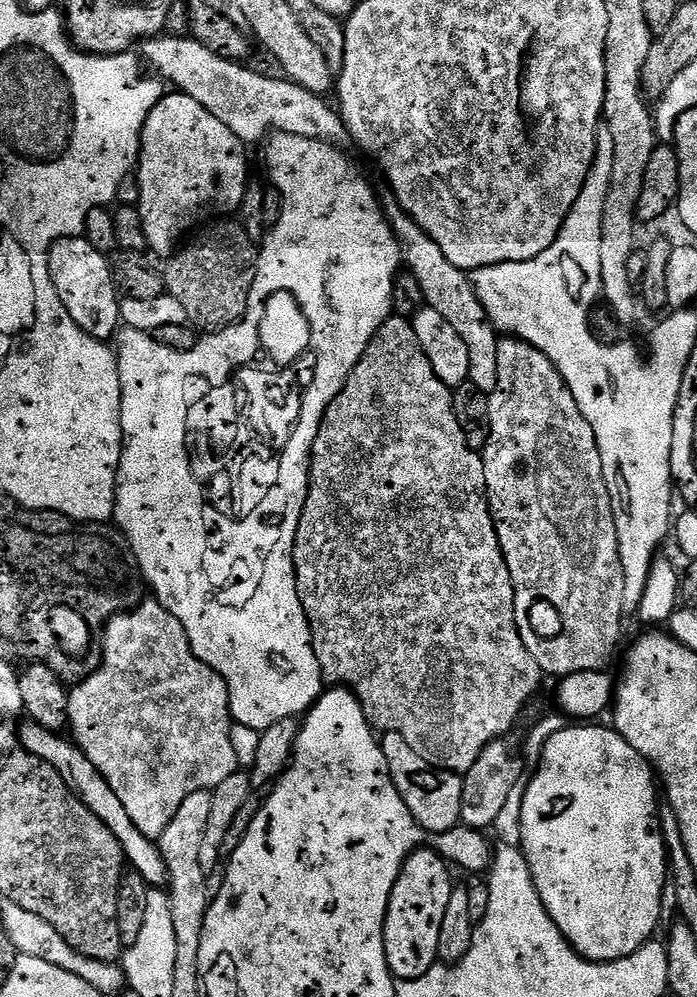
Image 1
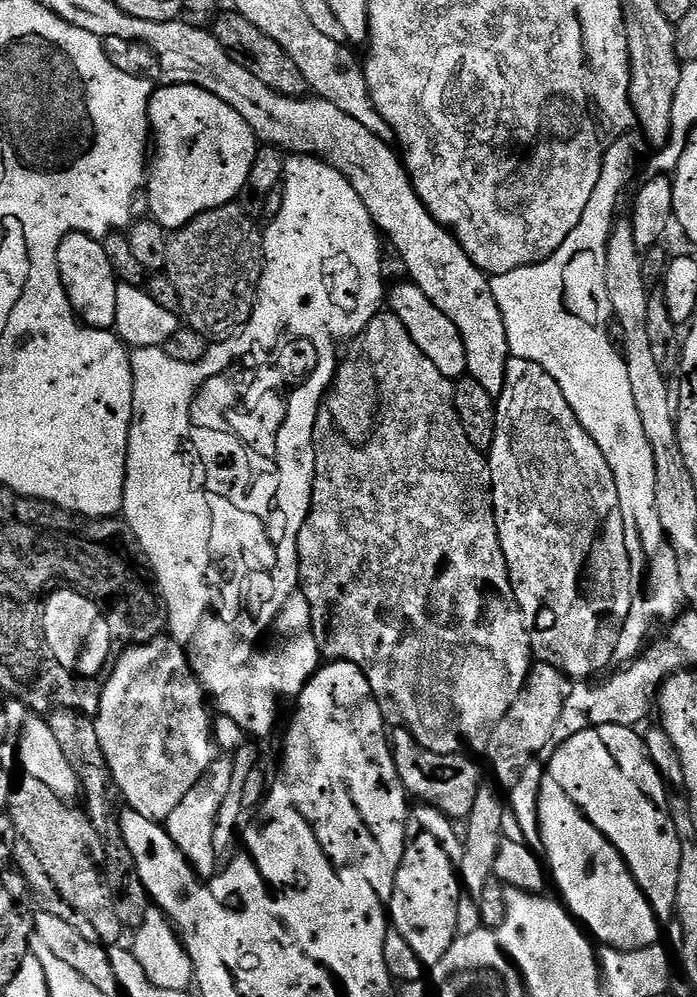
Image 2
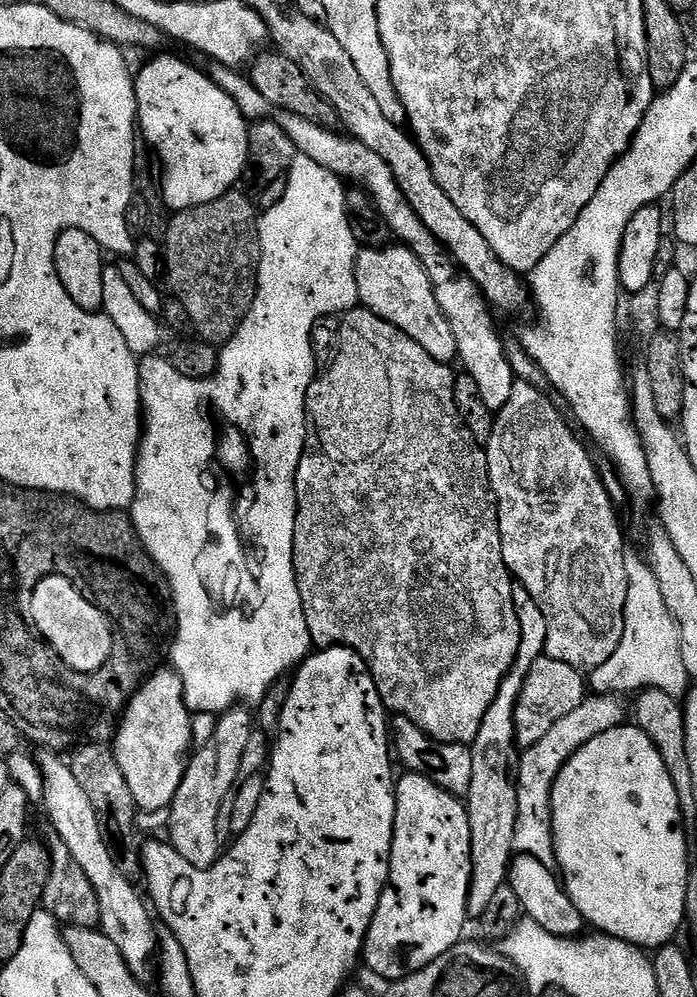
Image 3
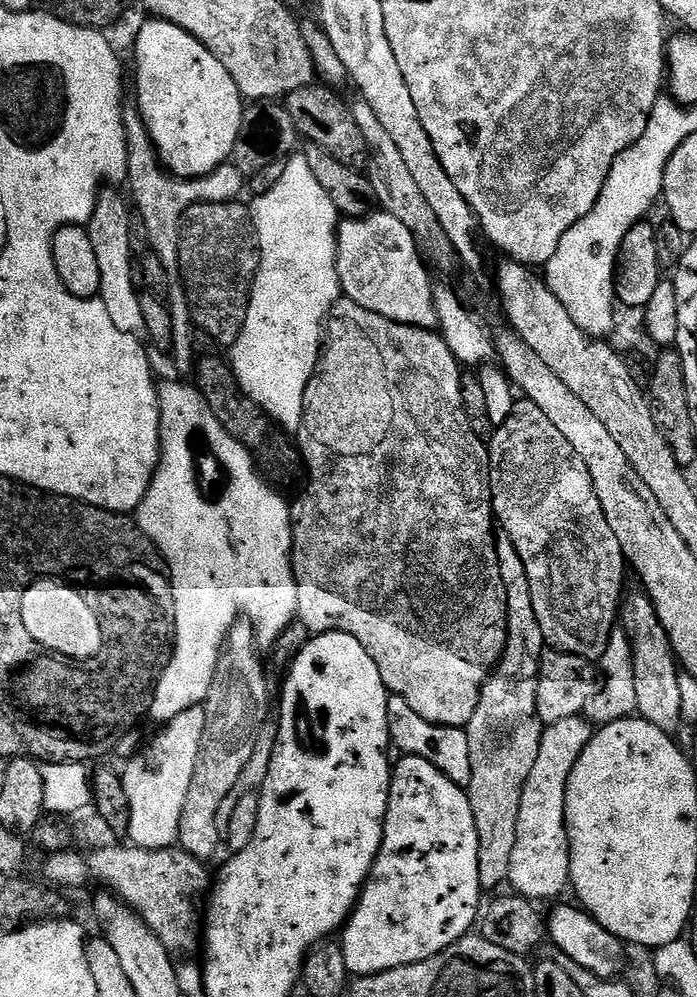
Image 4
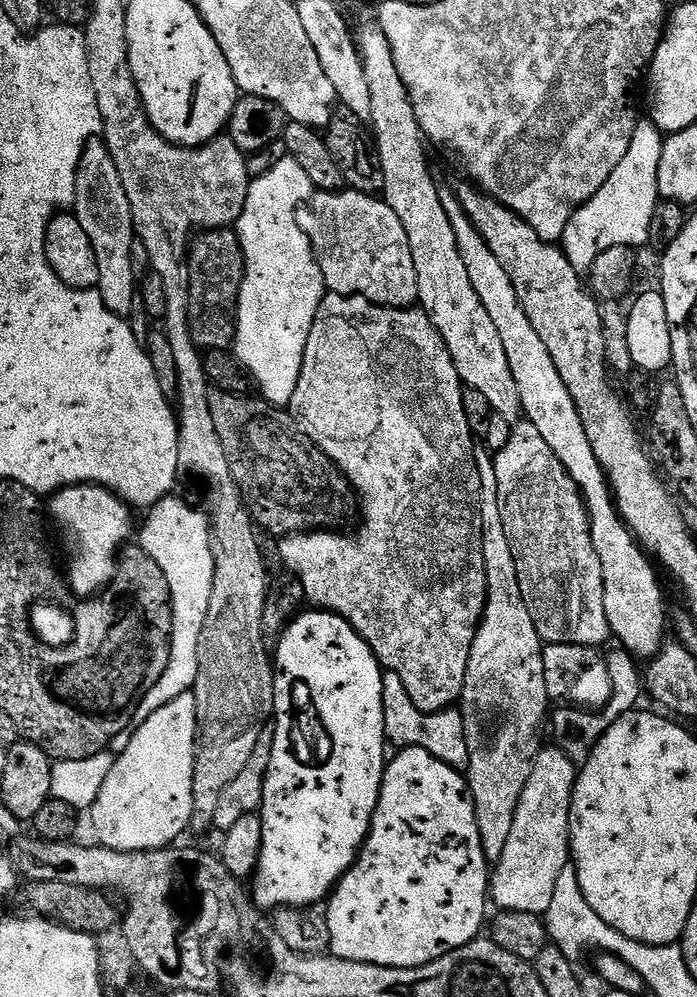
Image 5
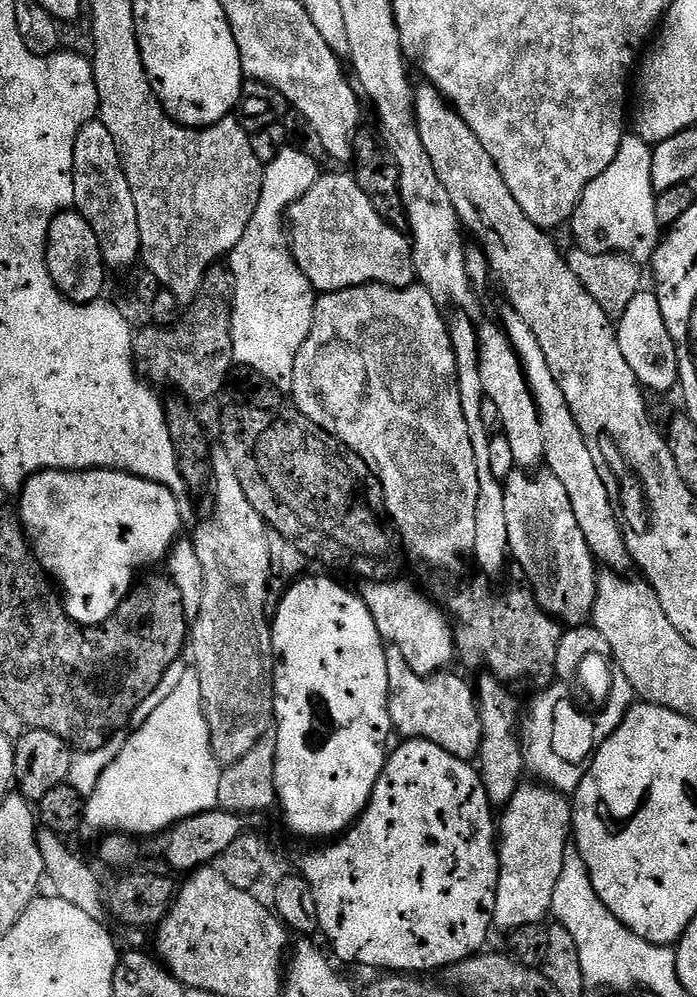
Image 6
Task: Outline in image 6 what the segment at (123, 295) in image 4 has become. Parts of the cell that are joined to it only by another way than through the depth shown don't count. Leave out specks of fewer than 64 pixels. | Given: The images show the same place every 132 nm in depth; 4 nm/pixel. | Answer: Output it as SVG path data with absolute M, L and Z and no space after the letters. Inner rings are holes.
M99 120L87 123L75 138L74 198L75 211L86 218L98 238L105 267L109 271L124 270L135 260L137 263L141 244L137 207L117 147L114 146L114 138Z

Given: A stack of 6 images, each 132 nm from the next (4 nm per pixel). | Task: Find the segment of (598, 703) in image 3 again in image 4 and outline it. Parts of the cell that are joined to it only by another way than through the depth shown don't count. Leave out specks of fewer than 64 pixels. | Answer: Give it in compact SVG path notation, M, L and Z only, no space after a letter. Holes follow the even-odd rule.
M583 715L574 718L562 718L562 722L547 725L541 731L538 756L534 758L534 766L530 769L530 778L526 778L526 786L522 790L522 802L518 810L518 826L514 838L514 850L510 854L510 870L507 883L512 884L511 891L523 896L531 902L552 900L560 896L570 884L570 850L568 849L568 831L564 826L564 803L566 802L566 786L582 750L592 741L593 725Z

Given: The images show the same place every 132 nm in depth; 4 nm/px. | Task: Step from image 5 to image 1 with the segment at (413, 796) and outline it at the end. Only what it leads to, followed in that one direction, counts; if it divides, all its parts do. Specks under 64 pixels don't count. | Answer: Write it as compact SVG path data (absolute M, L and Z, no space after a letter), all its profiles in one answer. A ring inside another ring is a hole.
M428 846L417 848L404 861L390 894L388 917L384 923L386 958L397 981L422 978L422 974L438 962L442 918L446 918L446 906L450 906L454 887L451 871L449 861Z

